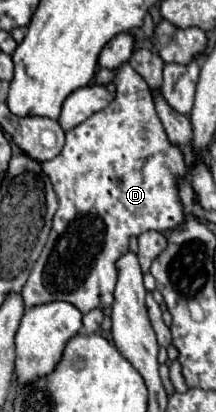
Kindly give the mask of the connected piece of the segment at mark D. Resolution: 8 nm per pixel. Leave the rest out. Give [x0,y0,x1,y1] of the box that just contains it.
[21,64,187,314]

